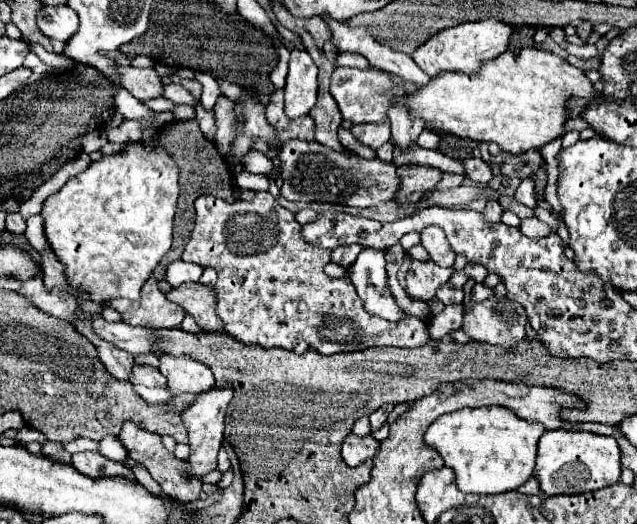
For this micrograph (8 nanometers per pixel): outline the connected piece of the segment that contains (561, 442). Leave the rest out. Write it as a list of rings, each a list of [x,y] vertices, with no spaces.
[[[547,430],[539,440],[535,478],[545,496],[583,494],[615,484],[621,478],[621,456],[613,436],[599,436],[579,430]]]

